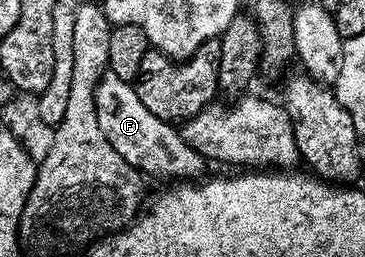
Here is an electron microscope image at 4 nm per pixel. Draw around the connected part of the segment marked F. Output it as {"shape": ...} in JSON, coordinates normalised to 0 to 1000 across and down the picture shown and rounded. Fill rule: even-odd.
{"shape":[[[290,276],[277,296],[277,311],[263,335],[263,471],[282,510],[282,529],[293,553],[304,556],[315,591],[340,626],[348,626],[364,654],[386,665],[395,681],[419,677],[425,685],[507,685],[496,693],[523,693],[529,677],[545,673],[562,646],[562,619],[540,588],[507,553],[493,510],[460,471],[436,463],[392,409],[384,358],[373,339],[342,307],[326,304],[312,280]]]}

